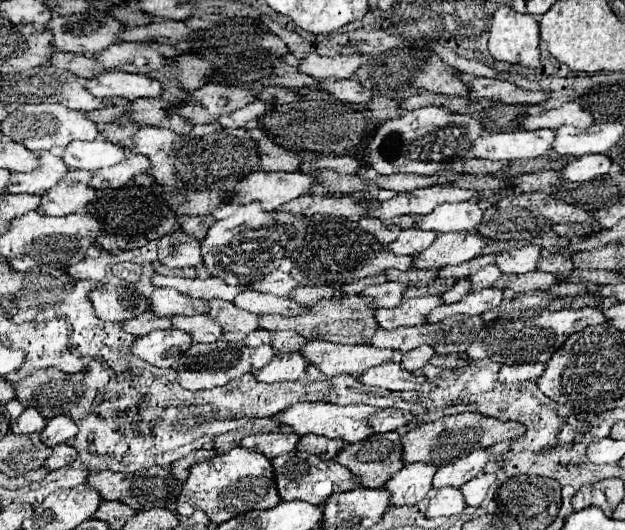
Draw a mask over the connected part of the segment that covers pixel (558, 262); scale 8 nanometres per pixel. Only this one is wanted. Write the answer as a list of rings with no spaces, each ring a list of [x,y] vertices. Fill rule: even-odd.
[[[546,255],[538,261],[538,269],[540,271],[548,271],[548,273],[554,273],[554,275],[568,275],[574,265],[570,265],[570,261],[564,261],[564,257],[560,255]]]

